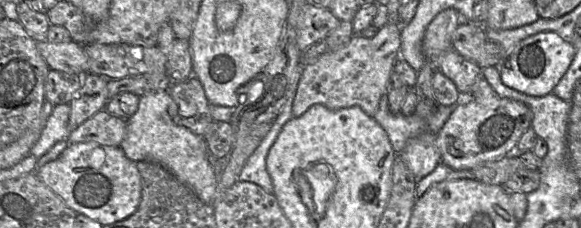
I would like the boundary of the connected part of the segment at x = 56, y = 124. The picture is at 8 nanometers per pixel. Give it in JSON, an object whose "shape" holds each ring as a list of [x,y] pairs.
{"shape":[[[69,103],[54,106],[52,113],[44,124],[40,137],[30,150],[30,155],[40,158],[57,142],[68,140],[72,130],[69,125]]]}

